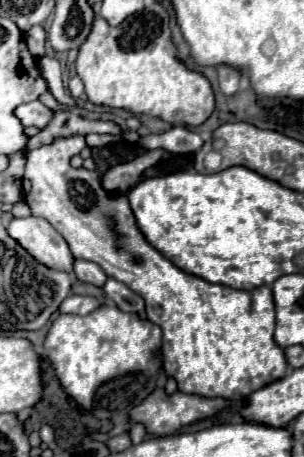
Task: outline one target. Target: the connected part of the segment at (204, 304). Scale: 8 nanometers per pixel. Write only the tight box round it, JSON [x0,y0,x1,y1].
[23,136,287,400]

